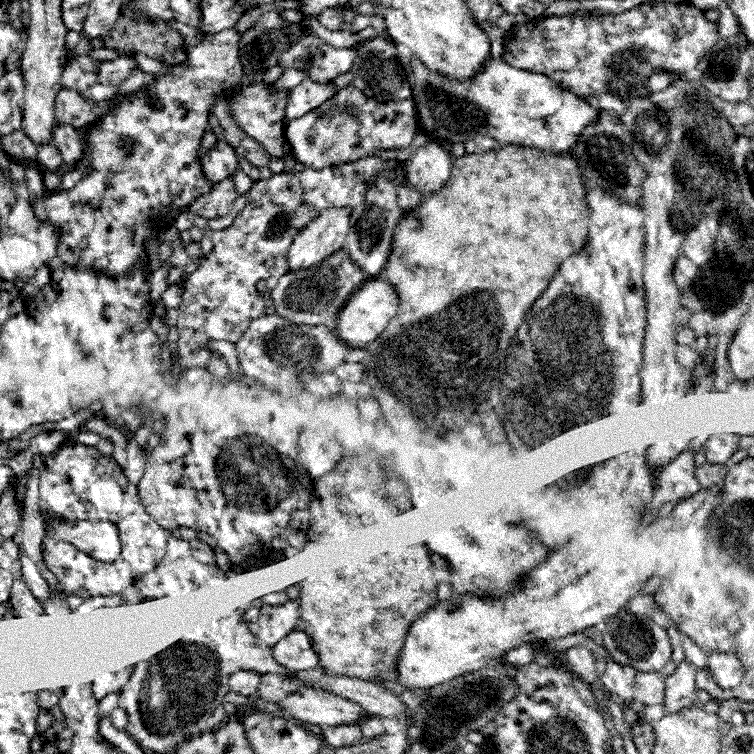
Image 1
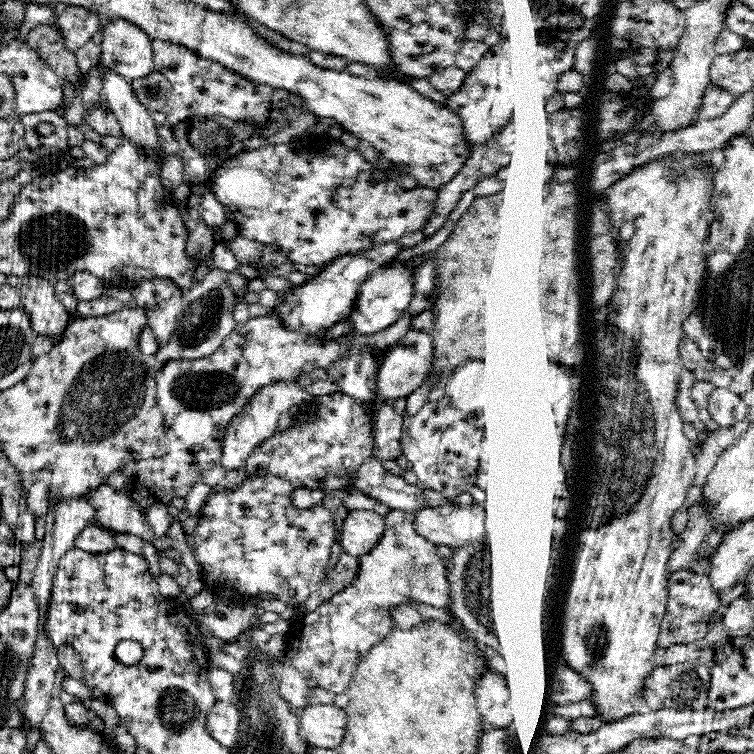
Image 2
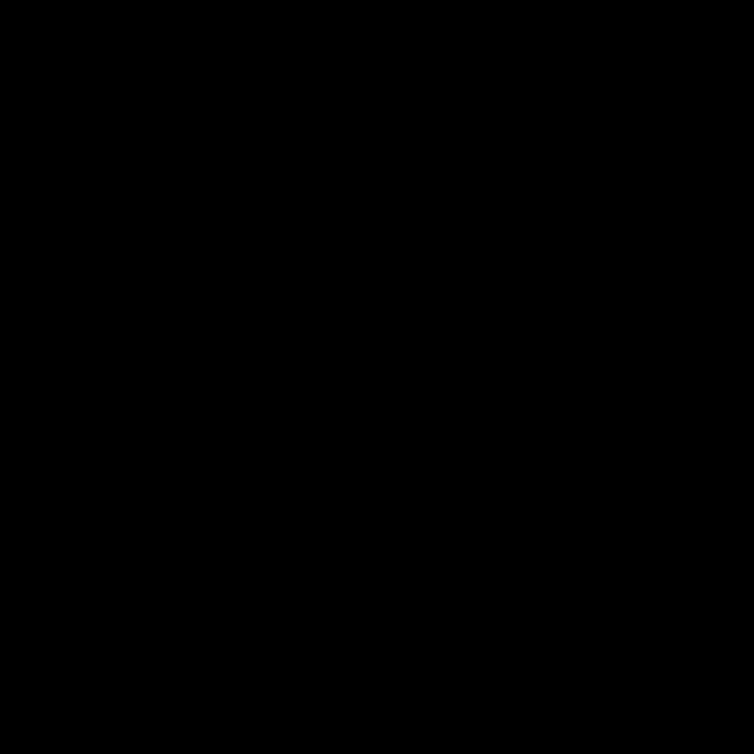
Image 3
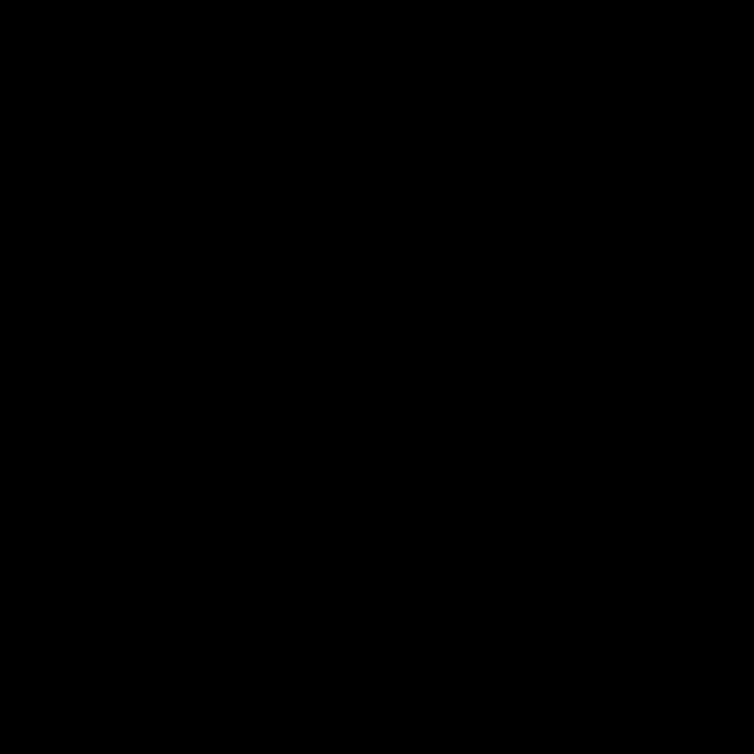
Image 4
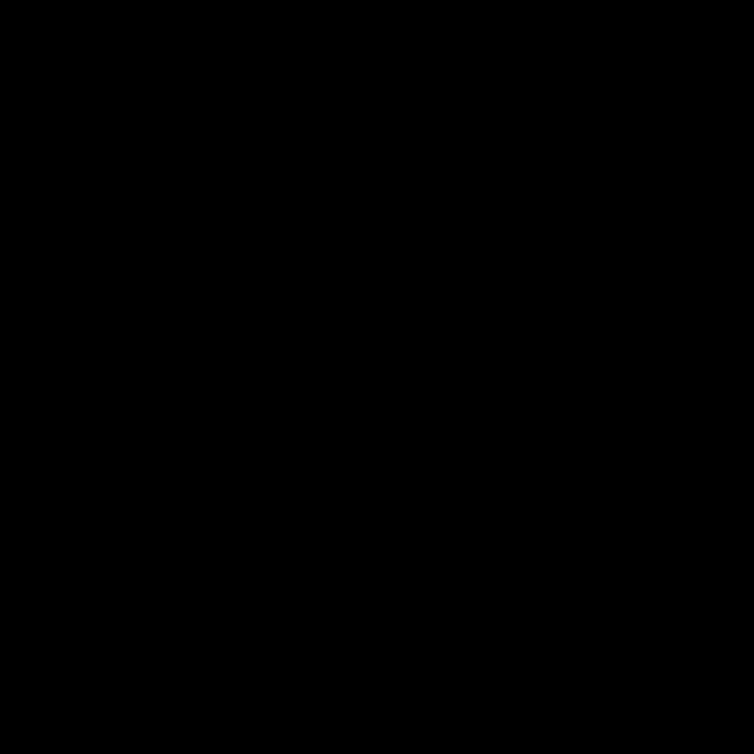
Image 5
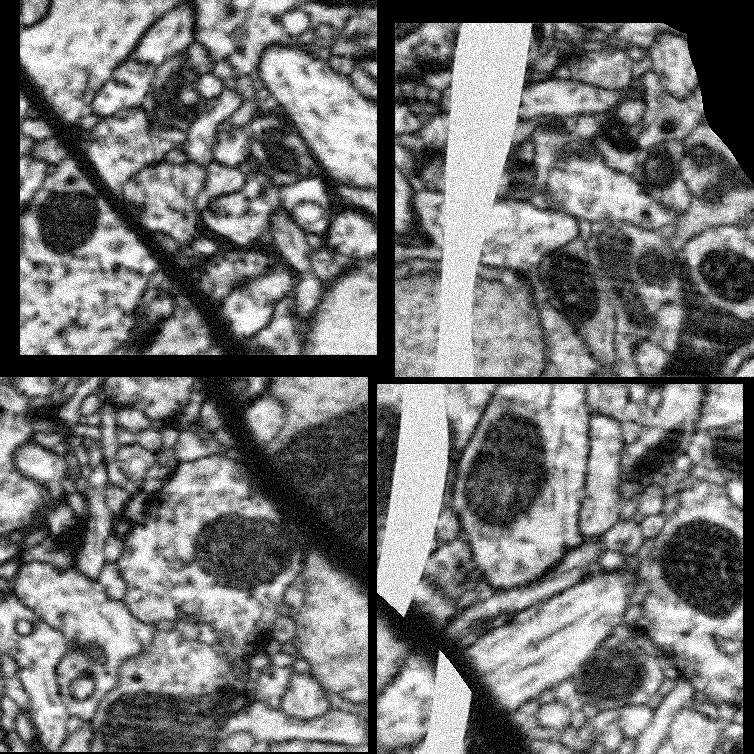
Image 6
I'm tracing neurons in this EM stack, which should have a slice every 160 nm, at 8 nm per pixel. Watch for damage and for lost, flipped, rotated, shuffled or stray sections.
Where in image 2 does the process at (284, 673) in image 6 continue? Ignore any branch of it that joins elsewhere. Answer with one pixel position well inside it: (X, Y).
(403, 569)

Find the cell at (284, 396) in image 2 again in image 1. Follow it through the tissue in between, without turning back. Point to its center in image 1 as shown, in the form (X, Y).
(325, 235)

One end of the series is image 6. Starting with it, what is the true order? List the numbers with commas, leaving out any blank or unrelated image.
6, 1, 2

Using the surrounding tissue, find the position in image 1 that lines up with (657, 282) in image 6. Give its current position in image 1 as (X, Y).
(701, 183)

